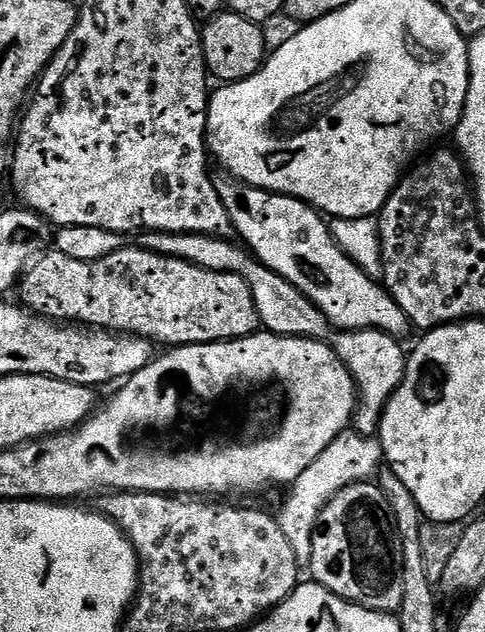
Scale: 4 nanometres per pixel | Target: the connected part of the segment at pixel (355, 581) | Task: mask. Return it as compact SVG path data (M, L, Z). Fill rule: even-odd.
M378 483L354 484L338 492L321 510L311 543L310 579L349 602L395 614L404 597L402 552L394 512Z

